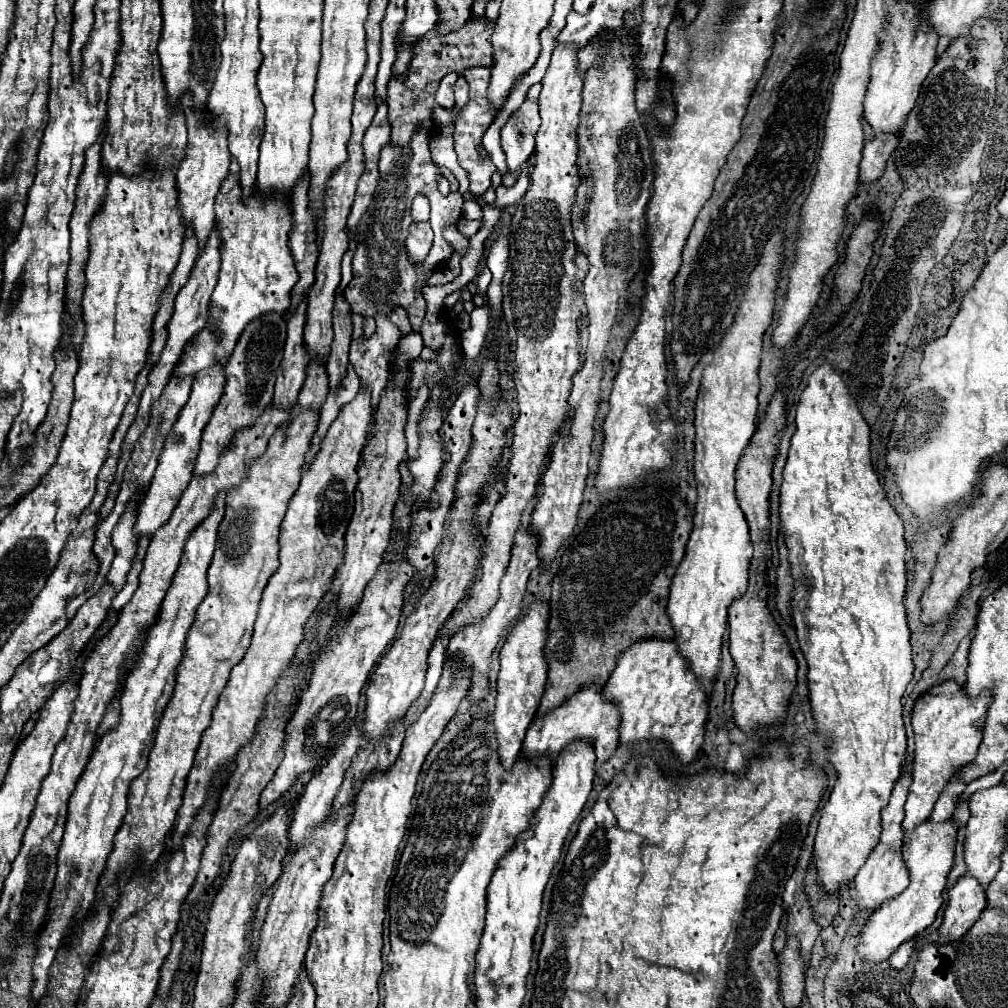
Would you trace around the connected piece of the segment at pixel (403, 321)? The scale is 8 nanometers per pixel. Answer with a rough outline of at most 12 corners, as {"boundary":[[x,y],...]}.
{"boundary":[[394,306],[388,318],[394,322],[402,336],[410,332],[408,314]]}

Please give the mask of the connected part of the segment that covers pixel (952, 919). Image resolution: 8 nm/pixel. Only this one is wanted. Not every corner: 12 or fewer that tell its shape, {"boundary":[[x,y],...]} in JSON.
{"boundary":[[960,876],[948,890],[940,944],[956,942],[986,908],[976,878]]}

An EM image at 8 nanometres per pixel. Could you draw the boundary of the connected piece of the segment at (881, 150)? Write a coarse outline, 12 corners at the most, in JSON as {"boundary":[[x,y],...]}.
{"boundary":[[880,134],[862,150],[860,184],[876,182],[898,146]]}

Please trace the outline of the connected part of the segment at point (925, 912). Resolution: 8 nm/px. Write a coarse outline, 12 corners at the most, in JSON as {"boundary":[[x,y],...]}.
{"boundary":[[952,820],[904,830],[910,884],[872,912],[856,952],[888,960],[924,932],[954,864]]}

